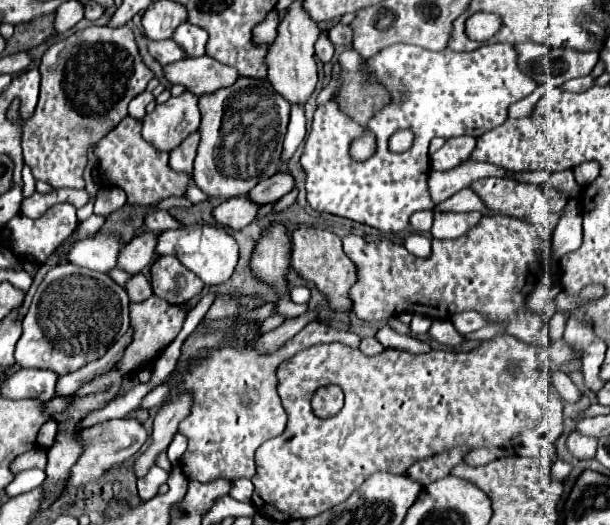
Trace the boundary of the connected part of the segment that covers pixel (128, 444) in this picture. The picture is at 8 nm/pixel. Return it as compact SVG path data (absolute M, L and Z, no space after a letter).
M111 419L111 421L105 421L105 423L97 423L93 427L87 427L81 433L81 437L85 441L85 451L79 457L77 465L73 467L73 475L71 475L69 483L65 483L65 489L67 487L79 487L87 481L99 479L111 465L123 463L131 455L135 455L141 449L141 445L147 441L149 435L137 419Z

